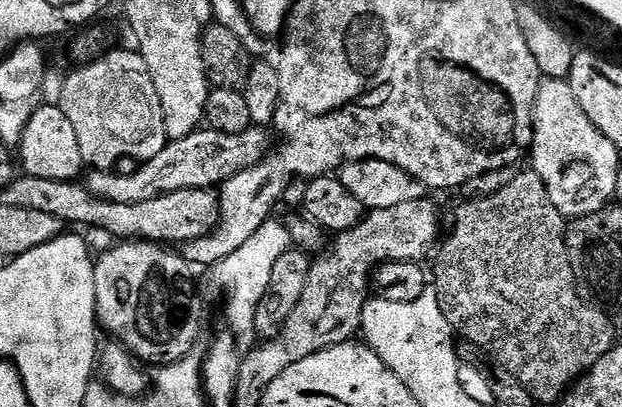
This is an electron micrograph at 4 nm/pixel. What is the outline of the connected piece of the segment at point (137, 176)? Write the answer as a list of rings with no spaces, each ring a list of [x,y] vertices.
[[[254,126],[239,133],[219,132],[213,128],[199,129],[189,136],[179,140],[170,140],[153,159],[138,166],[137,171],[129,175],[111,173],[115,171],[95,171],[88,181],[85,181],[85,188],[92,197],[100,197],[102,201],[115,203],[139,203],[148,199],[156,198],[161,193],[172,193],[177,190],[187,189],[213,189],[228,181],[235,174],[239,174],[249,167],[256,166],[268,156],[273,149],[272,134],[266,126]]]

